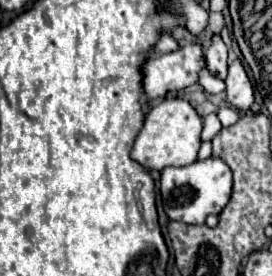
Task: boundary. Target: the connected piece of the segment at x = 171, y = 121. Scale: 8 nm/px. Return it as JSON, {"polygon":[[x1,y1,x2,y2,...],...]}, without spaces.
{"polygon":[[178,97,164,99,144,117,144,127,140,129,134,141,130,157,150,171,162,171,164,167,170,165,172,167,190,165,196,161,200,149,200,131,202,131,202,119,188,101]]}

